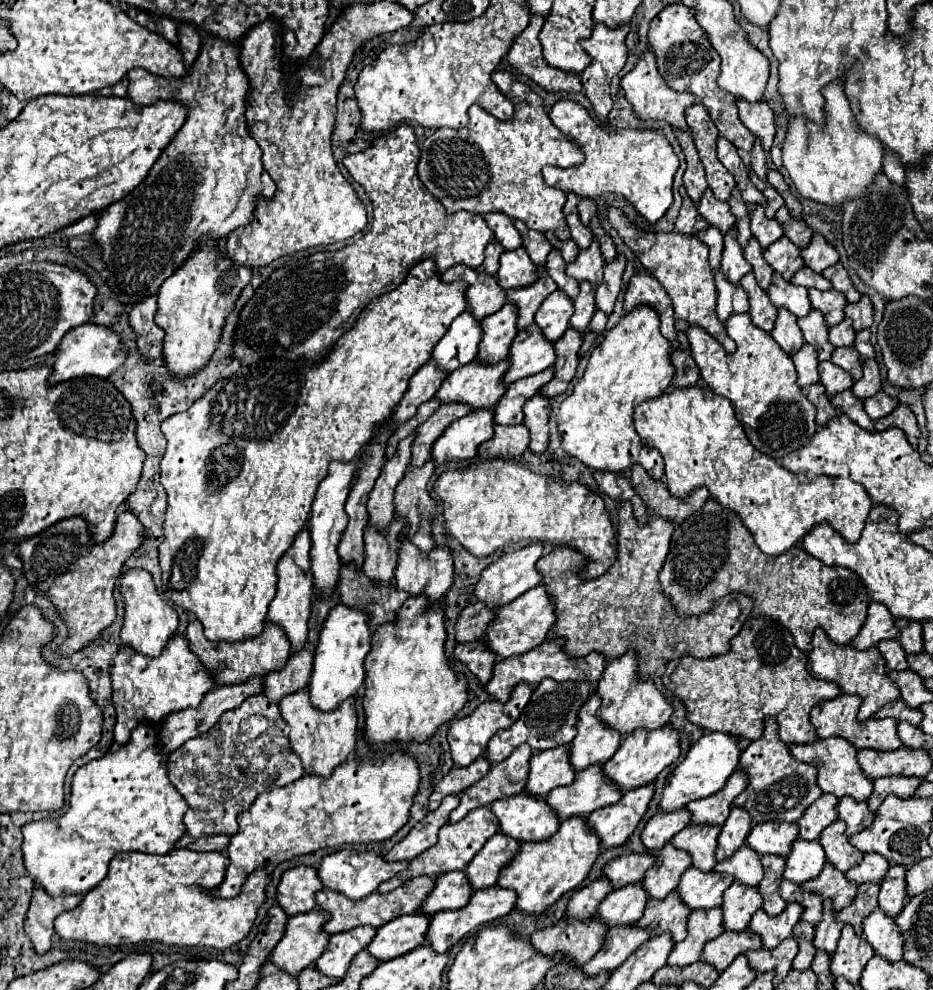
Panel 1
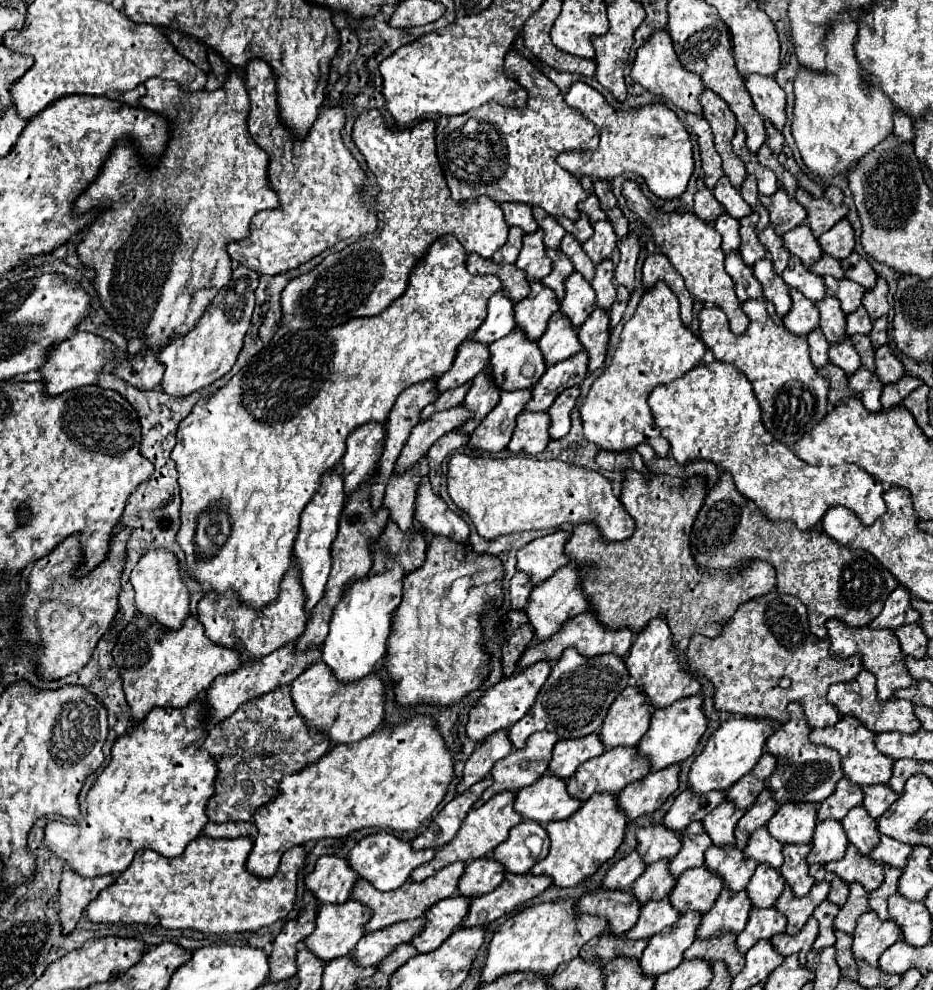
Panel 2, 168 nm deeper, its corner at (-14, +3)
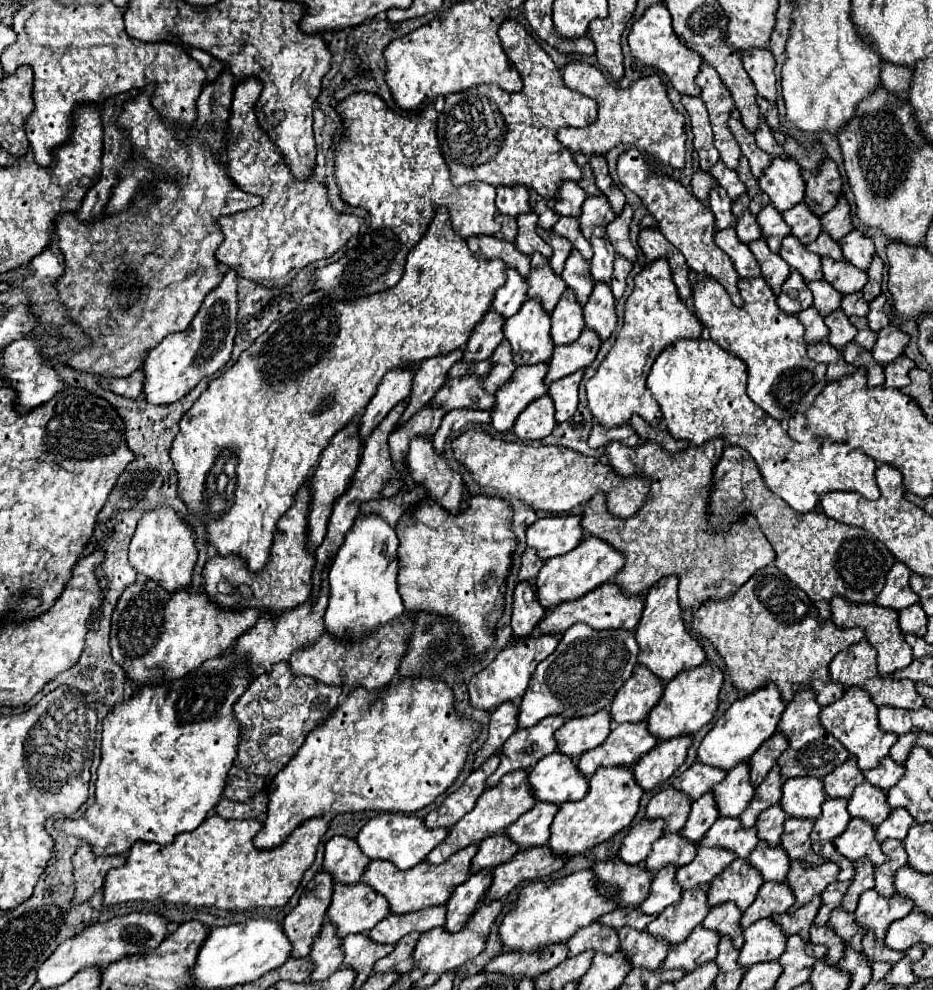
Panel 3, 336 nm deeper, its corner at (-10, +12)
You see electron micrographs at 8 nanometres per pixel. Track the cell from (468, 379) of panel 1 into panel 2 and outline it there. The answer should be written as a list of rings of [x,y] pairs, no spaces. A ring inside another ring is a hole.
[[[516,327],[512,329],[512,333],[508,333],[506,337],[494,341],[490,345],[490,351],[492,351],[492,357],[490,357],[490,363],[488,363],[488,369],[496,381],[496,385],[502,389],[502,391],[516,391],[516,389],[530,389],[534,387],[540,377],[546,373],[548,365],[546,361],[542,361],[542,351],[538,351],[536,347],[538,343],[536,341],[526,341],[526,337],[522,337],[522,331]]]

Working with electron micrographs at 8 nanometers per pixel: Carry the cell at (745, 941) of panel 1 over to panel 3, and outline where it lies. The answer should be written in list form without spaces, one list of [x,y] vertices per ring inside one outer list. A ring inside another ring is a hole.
[[[762,884],[762,888],[756,894],[754,904],[742,914],[742,928],[748,928],[750,924],[772,918],[774,914],[784,914],[790,904],[794,904],[794,896],[788,888],[788,884]]]

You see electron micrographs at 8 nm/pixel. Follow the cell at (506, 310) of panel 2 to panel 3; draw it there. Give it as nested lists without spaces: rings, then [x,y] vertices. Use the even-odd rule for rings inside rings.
[[[510,268],[506,284],[500,286],[494,294],[492,310],[496,310],[502,318],[510,318],[520,310],[524,302],[526,302],[526,280],[516,270]]]

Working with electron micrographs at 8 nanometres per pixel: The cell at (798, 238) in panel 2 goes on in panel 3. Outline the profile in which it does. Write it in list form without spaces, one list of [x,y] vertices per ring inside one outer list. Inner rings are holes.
[[[796,204],[792,210],[786,210],[784,214],[786,224],[792,228],[792,236],[796,236],[804,246],[814,242],[818,238],[818,234],[822,232],[820,228],[820,218],[814,216],[806,204]]]

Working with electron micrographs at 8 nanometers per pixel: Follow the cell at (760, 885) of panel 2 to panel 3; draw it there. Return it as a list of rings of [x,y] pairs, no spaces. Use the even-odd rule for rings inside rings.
[[[762,842],[752,852],[748,862],[762,874],[764,882],[784,882],[786,872],[790,868],[790,860],[782,852],[782,848],[770,848],[768,844]]]

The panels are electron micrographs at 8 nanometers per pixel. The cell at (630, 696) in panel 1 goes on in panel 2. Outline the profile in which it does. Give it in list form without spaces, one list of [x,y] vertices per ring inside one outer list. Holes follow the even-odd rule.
[[[664,615],[652,619],[646,625],[646,629],[642,629],[636,635],[636,641],[634,641],[634,645],[632,645],[632,649],[630,649],[628,657],[626,657],[626,665],[628,665],[630,677],[636,681],[638,687],[644,689],[644,693],[648,695],[652,707],[656,707],[656,709],[668,707],[678,699],[696,695],[702,689],[698,679],[690,677],[682,669],[682,665],[678,661],[678,653],[676,653],[674,641],[672,641],[672,633],[670,633],[670,627],[668,627]]]

